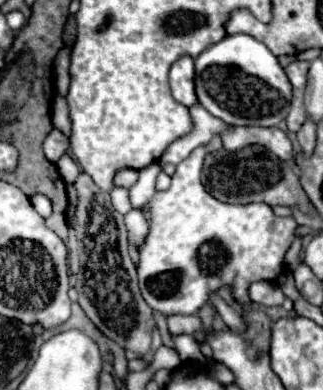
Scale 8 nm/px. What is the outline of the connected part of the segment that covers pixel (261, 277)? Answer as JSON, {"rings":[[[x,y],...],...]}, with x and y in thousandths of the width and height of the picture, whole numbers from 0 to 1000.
{"rings":[[[554,459],[554,469],[529,469],[523,485],[486,490],[467,515],[467,592],[449,613],[449,628],[430,644],[430,741],[455,782],[505,808],[591,808],[610,803],[647,767],[653,751],[684,736],[709,736],[721,767],[765,787],[777,767],[765,767],[765,741],[789,721],[851,721],[864,700],[876,700],[882,649],[913,613],[920,572],[907,556],[858,556],[845,572],[845,536],[827,521],[765,521],[765,526],[715,526],[684,521],[641,490],[579,490],[579,459]]]}

